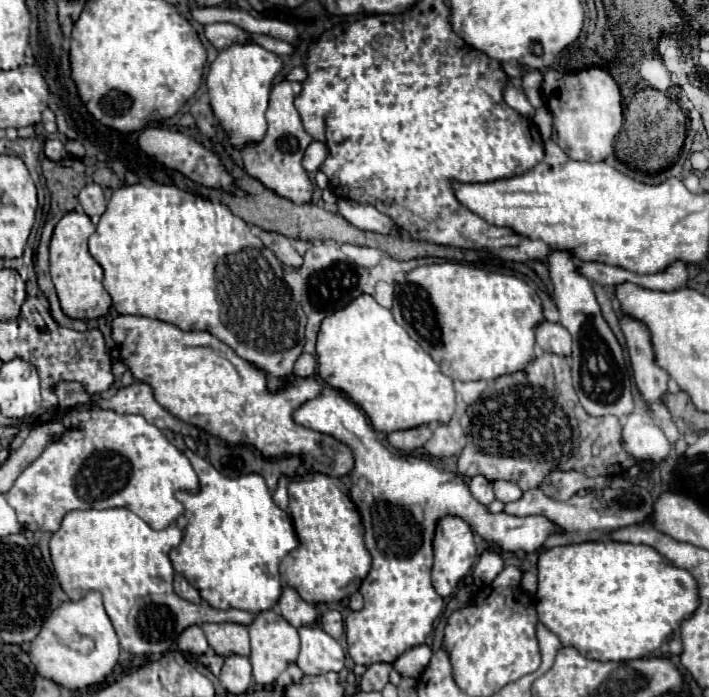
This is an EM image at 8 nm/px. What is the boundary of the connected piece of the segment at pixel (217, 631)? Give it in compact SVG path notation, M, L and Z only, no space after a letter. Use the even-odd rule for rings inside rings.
M221 622L221 624L203 624L201 628L209 640L209 646L219 656L229 656L229 654L249 656L247 626L233 624L233 622Z

